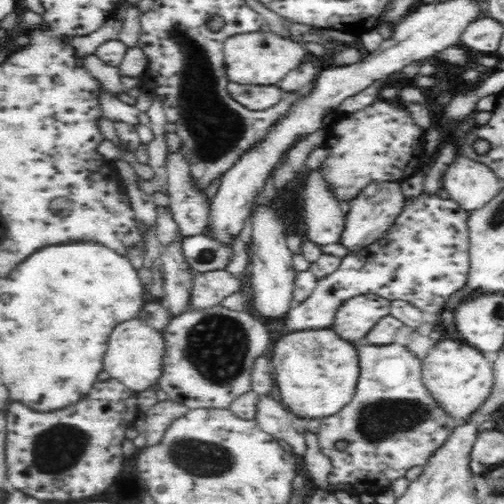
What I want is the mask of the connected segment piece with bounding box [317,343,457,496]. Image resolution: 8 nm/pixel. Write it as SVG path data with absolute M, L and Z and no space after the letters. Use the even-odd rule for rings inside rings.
M396 343L356 344L354 349L359 372L355 395L350 404L343 406L336 416L320 420L317 437L320 450L334 462L334 472L326 480L330 485L347 482L351 484L350 493L359 496L380 492L397 478L406 476L412 466L426 466L436 452L450 441L457 423L444 416L429 396L420 377L421 360L412 352ZM340 442L344 442L346 448L340 450Z

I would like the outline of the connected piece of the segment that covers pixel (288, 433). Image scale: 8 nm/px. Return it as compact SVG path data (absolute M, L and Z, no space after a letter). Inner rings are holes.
M268 394L258 395L253 419L264 432L290 444L297 457L305 453L304 435L296 431L292 425L292 413L288 413L280 401L276 401Z

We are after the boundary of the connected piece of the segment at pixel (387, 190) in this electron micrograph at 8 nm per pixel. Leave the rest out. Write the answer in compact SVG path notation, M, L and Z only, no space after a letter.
M372 182L363 190L364 196L356 200L356 206L350 204L349 213L346 215L346 230L342 235L342 242L350 252L362 251L364 247L374 244L380 237L385 235L399 219L404 208L407 207L408 199L404 190L397 182Z

